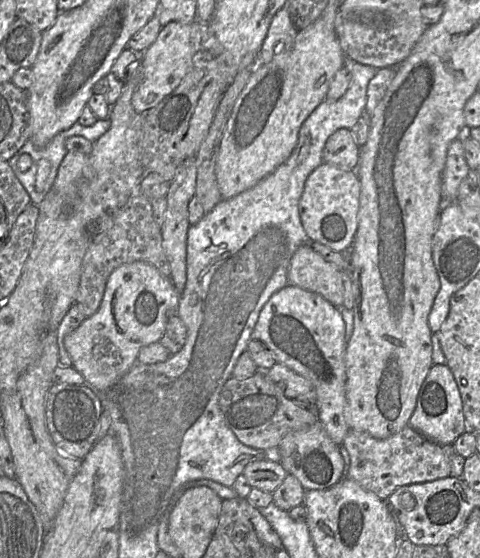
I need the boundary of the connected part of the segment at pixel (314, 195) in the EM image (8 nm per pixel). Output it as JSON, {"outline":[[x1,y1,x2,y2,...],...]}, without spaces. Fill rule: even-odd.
{"outline":[[323,161,307,177,299,201,299,215,311,242,319,242,338,252,348,253,358,228,360,180,356,170]]}

